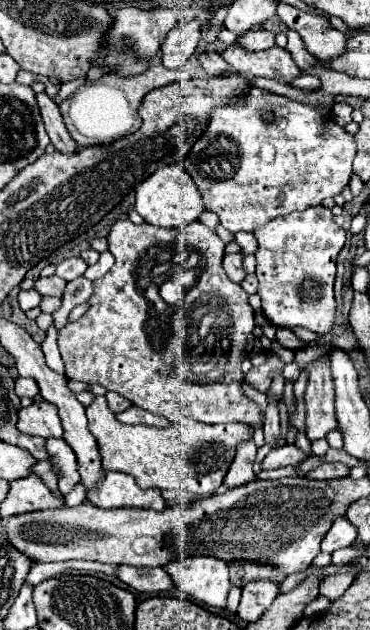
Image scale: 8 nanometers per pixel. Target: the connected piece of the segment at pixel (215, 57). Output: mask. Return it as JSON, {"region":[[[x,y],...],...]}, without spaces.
{"region":[[[205,51],[205,53],[201,53],[199,55],[199,63],[207,71],[207,75],[223,75],[229,69],[229,65],[225,63],[225,59],[217,51]]]}

